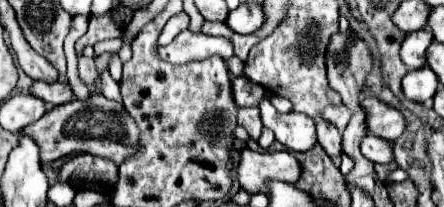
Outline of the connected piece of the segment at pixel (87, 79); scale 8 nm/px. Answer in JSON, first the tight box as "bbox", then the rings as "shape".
{"bbox":[78,54,98,86],"shape":[[[78,54],[78,72],[80,72],[82,82],[86,86],[90,86],[98,78],[98,70],[96,70],[94,58],[86,58],[84,54]]]}

